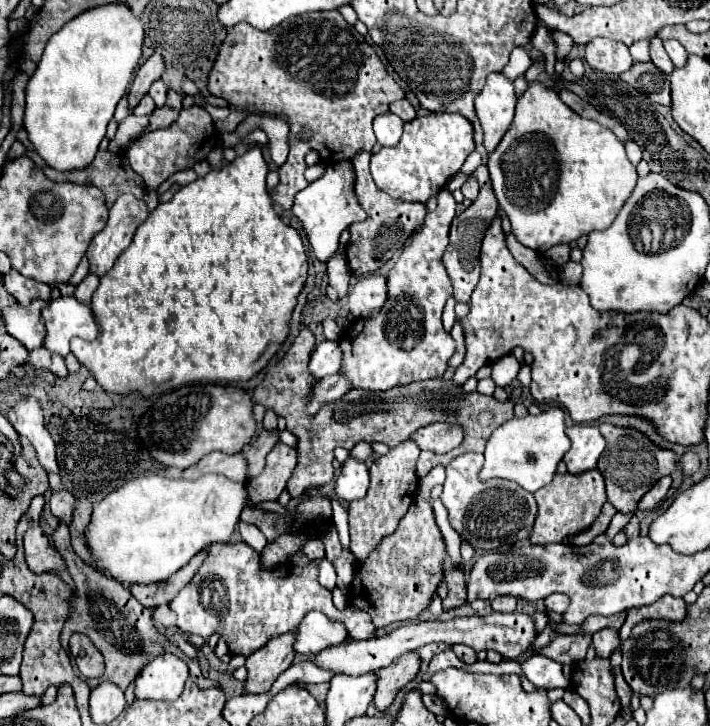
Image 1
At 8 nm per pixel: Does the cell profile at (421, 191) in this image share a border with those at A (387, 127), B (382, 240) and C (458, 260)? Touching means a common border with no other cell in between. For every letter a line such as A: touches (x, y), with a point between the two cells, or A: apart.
A: touches (399, 139)
B: touches (387, 192)
C: touches (451, 177)

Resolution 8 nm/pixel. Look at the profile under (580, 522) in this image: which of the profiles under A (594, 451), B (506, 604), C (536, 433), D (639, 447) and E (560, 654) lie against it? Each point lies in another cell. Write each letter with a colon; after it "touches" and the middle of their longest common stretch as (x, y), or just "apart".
A: touches (581, 472)
B: apart
C: touches (546, 484)
D: touches (604, 483)
E: apart

